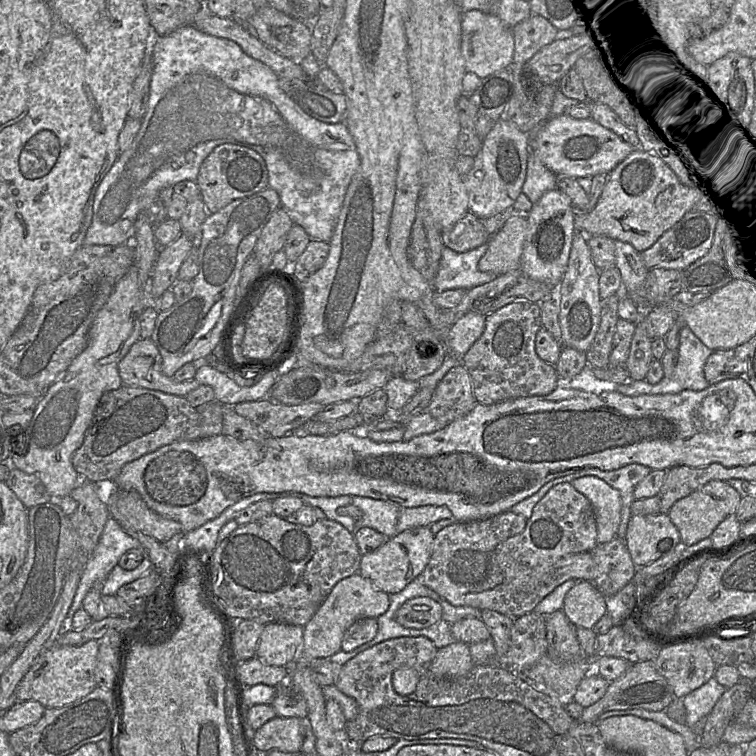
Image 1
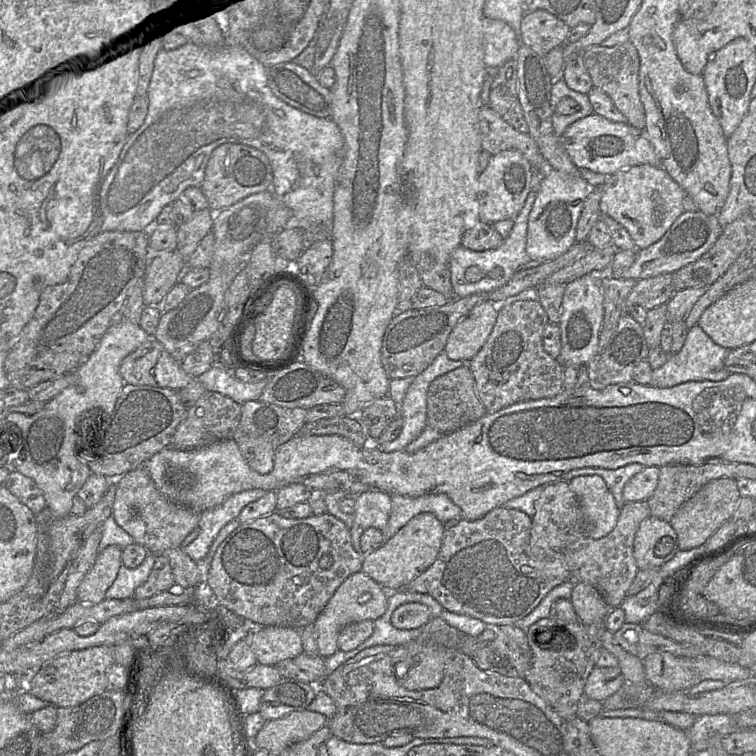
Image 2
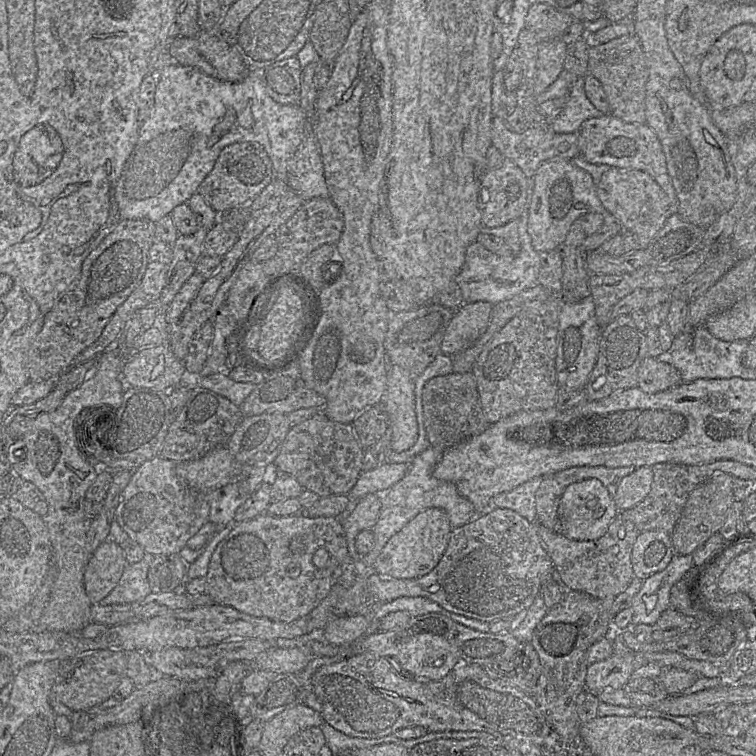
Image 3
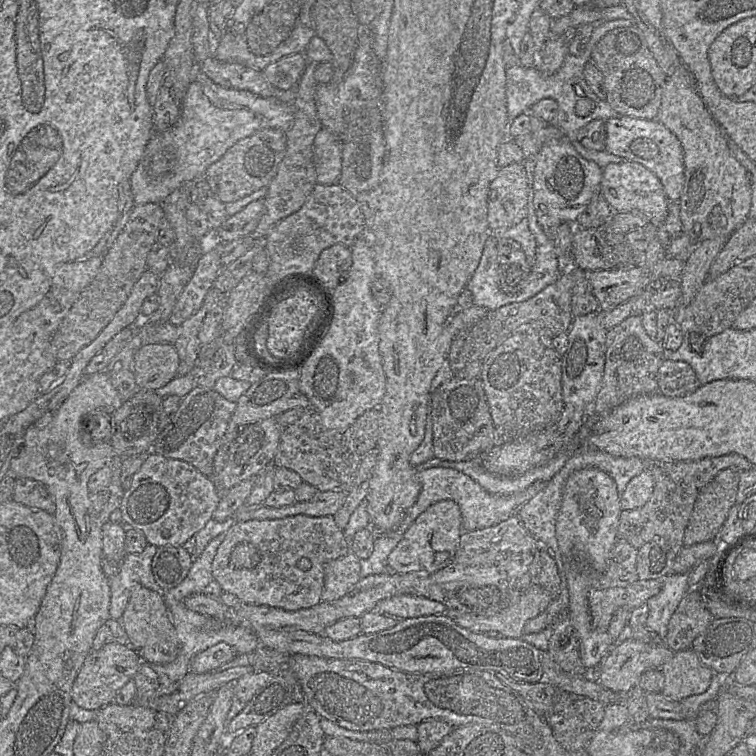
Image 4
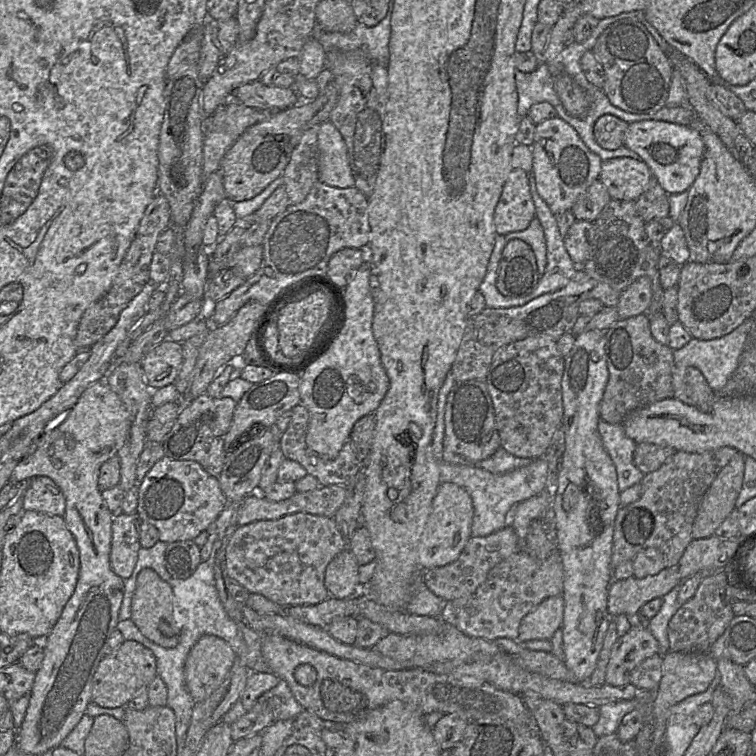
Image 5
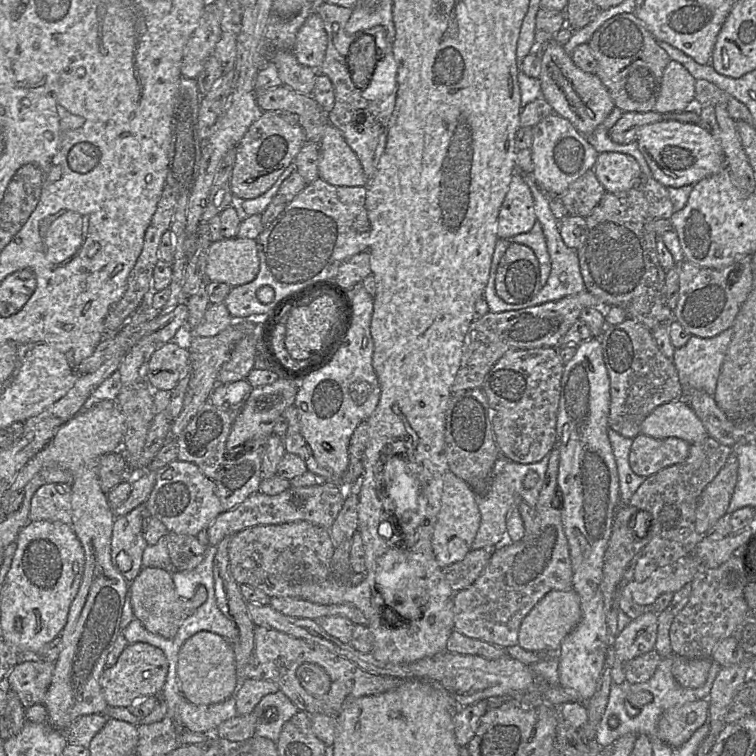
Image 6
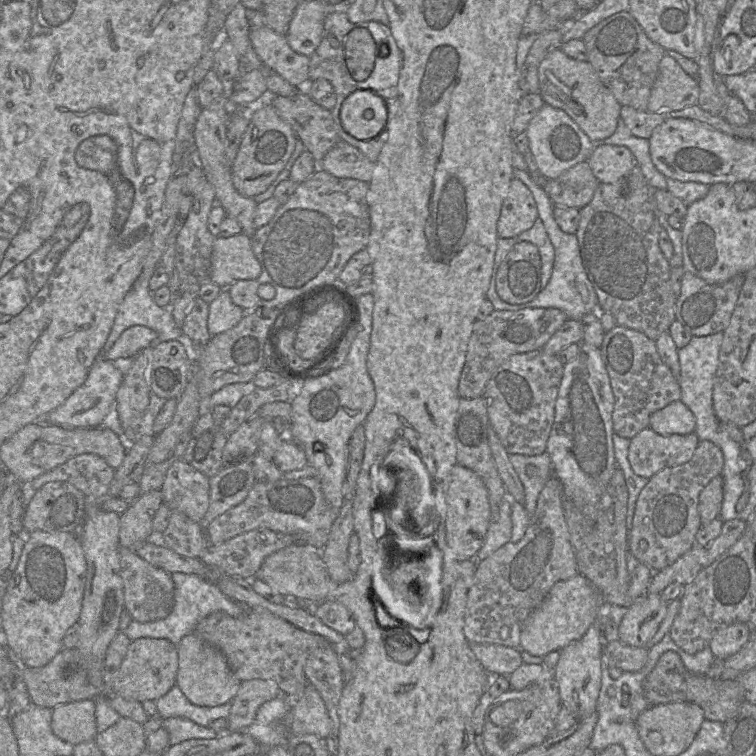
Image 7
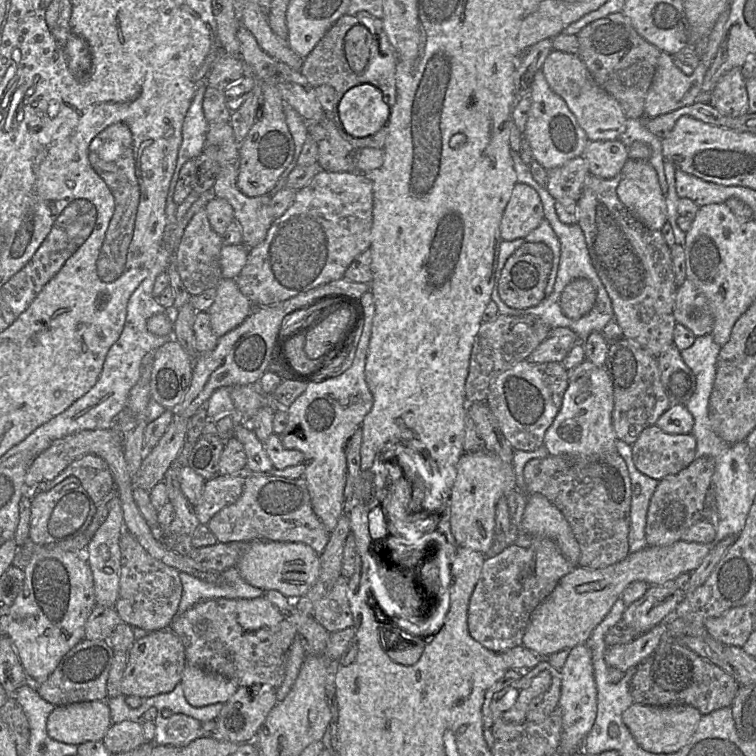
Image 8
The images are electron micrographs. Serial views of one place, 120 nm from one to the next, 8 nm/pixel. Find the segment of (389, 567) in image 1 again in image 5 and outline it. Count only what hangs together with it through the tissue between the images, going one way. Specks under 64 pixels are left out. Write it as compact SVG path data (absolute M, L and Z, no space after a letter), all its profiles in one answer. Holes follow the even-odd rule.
M442 483L418 544L419 563L423 569L445 566L459 558L471 538L473 517L473 502L468 492L454 483Z

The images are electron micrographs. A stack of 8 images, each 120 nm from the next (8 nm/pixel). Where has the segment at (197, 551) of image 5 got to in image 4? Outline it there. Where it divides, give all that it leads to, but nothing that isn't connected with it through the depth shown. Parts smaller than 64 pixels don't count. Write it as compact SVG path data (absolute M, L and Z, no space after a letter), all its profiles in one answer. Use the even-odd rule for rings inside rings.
M158 547L152 560L155 582L164 591L179 585L188 575L194 557L184 547Z

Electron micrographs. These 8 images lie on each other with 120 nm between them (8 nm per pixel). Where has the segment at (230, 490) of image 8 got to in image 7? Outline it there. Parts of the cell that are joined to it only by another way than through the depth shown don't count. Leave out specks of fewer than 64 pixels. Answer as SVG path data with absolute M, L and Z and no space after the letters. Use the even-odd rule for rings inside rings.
M251 461L223 466L209 479L209 507L200 526L205 530L213 519L241 503L255 482Z

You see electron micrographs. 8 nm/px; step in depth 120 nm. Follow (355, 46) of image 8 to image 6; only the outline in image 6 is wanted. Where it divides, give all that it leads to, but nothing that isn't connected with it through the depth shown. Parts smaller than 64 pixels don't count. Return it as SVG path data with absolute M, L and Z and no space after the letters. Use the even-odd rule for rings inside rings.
M363 34L349 47L347 65L350 77L358 88L365 88L371 80L378 60L375 39Z

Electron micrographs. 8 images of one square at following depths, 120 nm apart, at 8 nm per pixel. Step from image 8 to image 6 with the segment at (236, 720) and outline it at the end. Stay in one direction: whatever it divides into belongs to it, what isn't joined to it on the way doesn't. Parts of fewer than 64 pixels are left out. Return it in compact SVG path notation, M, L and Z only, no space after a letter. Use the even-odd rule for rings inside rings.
M245 679L235 692L236 710L238 715L253 712L259 701L266 695L279 691L277 683L271 680Z

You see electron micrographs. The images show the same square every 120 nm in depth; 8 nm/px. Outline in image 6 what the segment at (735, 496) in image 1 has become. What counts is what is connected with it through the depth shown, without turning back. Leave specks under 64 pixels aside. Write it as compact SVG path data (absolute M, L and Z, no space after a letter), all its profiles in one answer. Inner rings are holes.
M732 451L725 465L698 498L695 530L700 536L704 536L726 514L737 481L738 459Z

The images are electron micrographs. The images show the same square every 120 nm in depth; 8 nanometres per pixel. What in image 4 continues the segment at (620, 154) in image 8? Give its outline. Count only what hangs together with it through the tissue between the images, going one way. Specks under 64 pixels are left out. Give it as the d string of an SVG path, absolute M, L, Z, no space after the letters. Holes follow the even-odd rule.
M627 160L608 164L602 172L600 192L614 212L639 210L658 228L666 219L669 199L662 183L652 171L637 162Z

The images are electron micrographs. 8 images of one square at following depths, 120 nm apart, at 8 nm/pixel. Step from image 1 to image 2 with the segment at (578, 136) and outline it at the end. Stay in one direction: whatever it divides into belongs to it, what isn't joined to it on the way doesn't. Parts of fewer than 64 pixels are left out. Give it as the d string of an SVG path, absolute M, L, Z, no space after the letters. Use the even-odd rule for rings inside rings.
M590 114L572 123L563 132L561 142L572 163L596 173L613 175L635 165L661 166L644 130L628 123L612 122L601 115Z

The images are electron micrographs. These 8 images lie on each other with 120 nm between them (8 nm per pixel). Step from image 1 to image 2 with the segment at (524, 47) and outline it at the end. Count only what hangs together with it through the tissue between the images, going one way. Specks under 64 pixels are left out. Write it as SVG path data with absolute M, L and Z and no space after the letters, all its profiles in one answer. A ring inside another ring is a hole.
M545 10L526 11L520 26L520 43L528 46L534 52L545 56L553 48L567 43L570 28L560 19Z

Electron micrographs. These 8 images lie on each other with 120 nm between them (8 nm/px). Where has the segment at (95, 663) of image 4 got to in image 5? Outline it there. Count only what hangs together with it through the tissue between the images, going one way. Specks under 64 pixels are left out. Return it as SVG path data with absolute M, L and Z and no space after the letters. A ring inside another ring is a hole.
M125 640L99 662L93 675L91 702L103 708L125 707L139 692L146 691L156 676L156 658L153 652L139 642Z

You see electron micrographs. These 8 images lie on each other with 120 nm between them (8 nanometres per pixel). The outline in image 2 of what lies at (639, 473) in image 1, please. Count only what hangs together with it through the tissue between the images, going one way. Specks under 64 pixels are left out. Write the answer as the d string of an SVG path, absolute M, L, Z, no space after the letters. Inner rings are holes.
M638 463L629 464L615 470L608 470L604 468L580 468L573 469L561 478L562 482L570 482L570 480L579 476L600 476L605 481L618 508L621 510L625 505L625 501L623 499L624 486L633 476L643 471L644 468L645 466Z

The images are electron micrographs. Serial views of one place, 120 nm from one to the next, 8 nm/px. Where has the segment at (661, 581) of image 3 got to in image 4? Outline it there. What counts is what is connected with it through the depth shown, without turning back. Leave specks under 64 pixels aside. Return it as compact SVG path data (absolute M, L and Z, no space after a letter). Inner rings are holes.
M670 573L663 578L661 591L646 602L649 615L645 625L657 632L665 640L665 645L670 619L683 598L691 591L688 578L689 573Z

